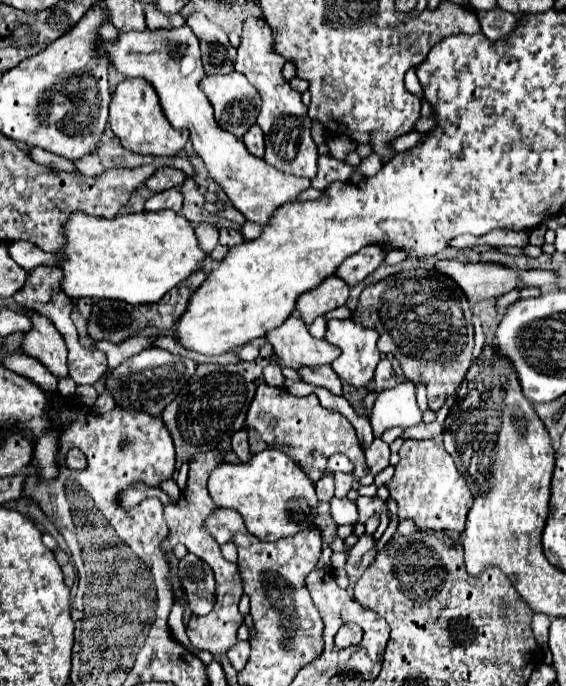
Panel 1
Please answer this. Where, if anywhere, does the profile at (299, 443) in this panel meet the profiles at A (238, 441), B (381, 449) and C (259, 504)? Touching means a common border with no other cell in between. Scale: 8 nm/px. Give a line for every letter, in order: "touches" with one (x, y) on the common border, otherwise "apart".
A: touches (247, 435)
B: touches (367, 465)
C: touches (293, 461)

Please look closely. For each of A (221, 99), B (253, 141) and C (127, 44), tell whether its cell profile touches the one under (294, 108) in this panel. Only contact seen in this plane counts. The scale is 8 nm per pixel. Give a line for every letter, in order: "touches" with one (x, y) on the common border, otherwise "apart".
A: touches (255, 87)
B: touches (263, 137)
C: touches (284, 171)

